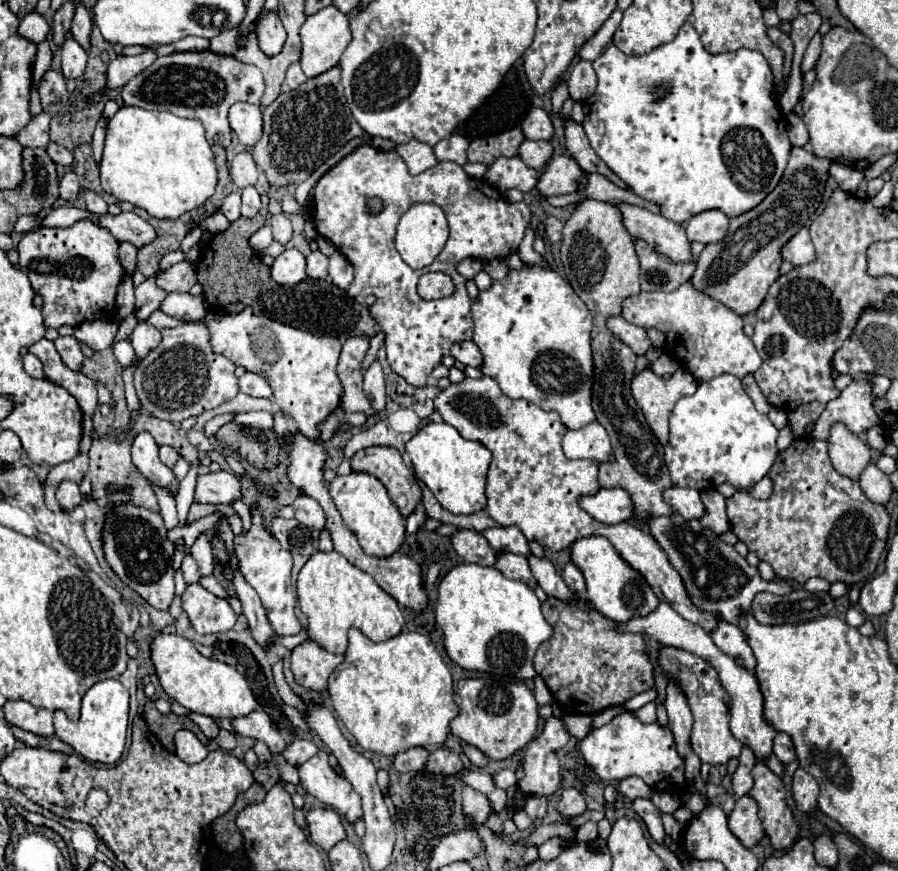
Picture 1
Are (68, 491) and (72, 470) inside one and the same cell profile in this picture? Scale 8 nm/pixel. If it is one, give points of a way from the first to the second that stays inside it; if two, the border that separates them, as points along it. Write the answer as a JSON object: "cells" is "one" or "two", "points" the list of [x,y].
{"cells":"two","points":[[63,511],[63,508],[60,506],[60,503],[56,498],[57,485],[60,485],[60,482],[62,480],[71,480],[79,483]]}

